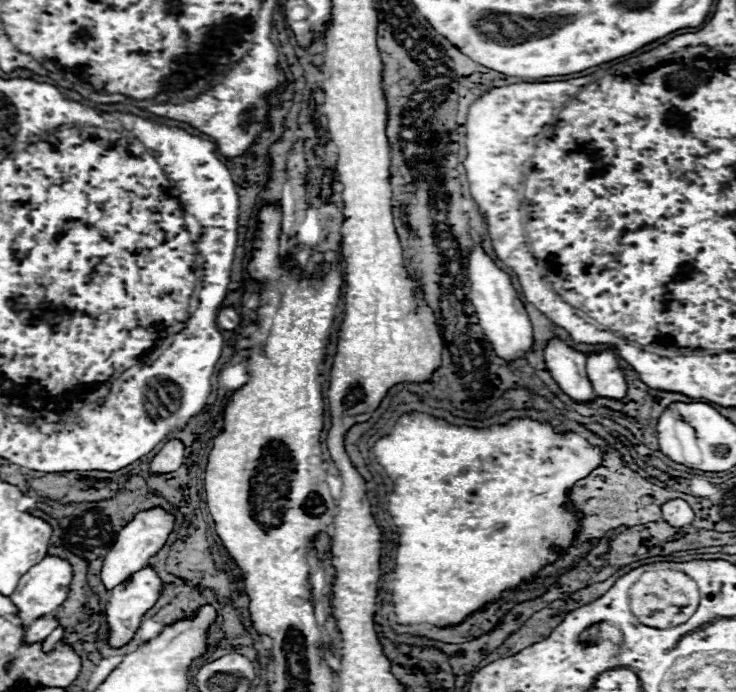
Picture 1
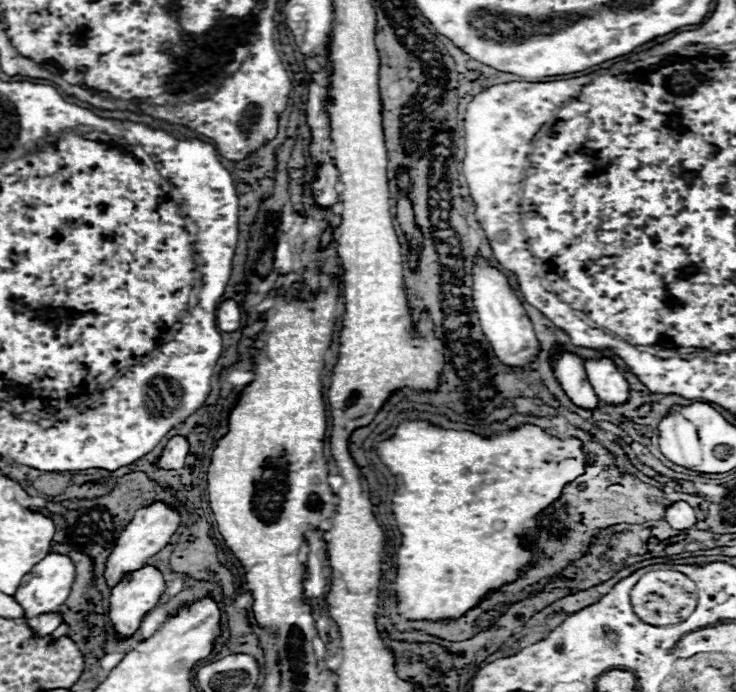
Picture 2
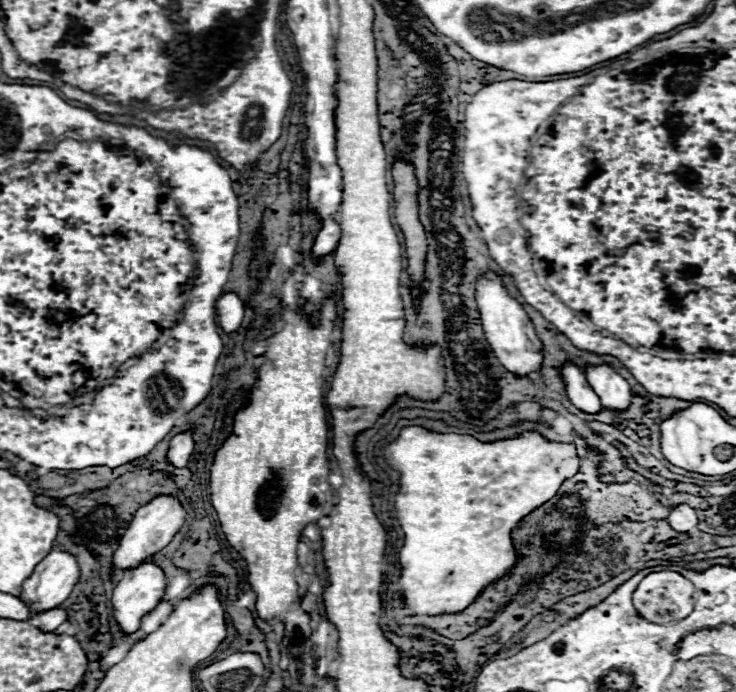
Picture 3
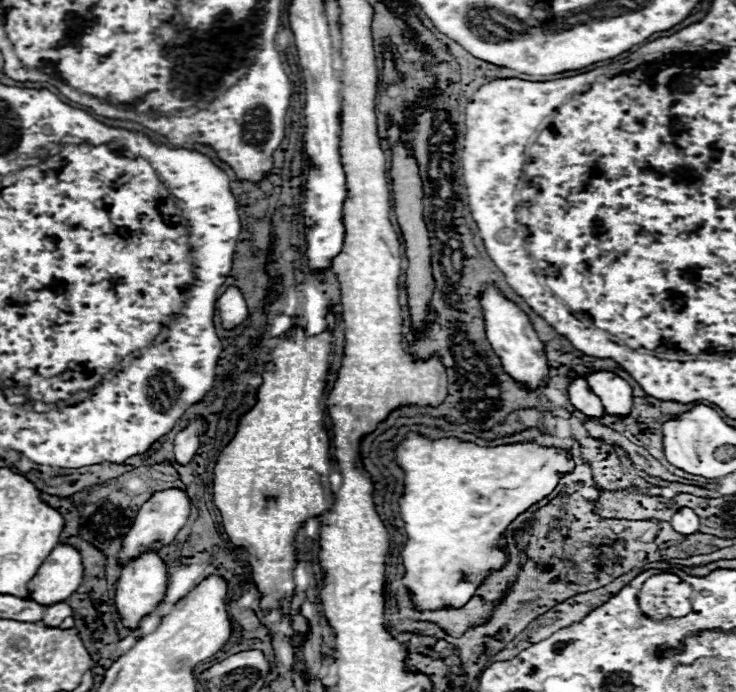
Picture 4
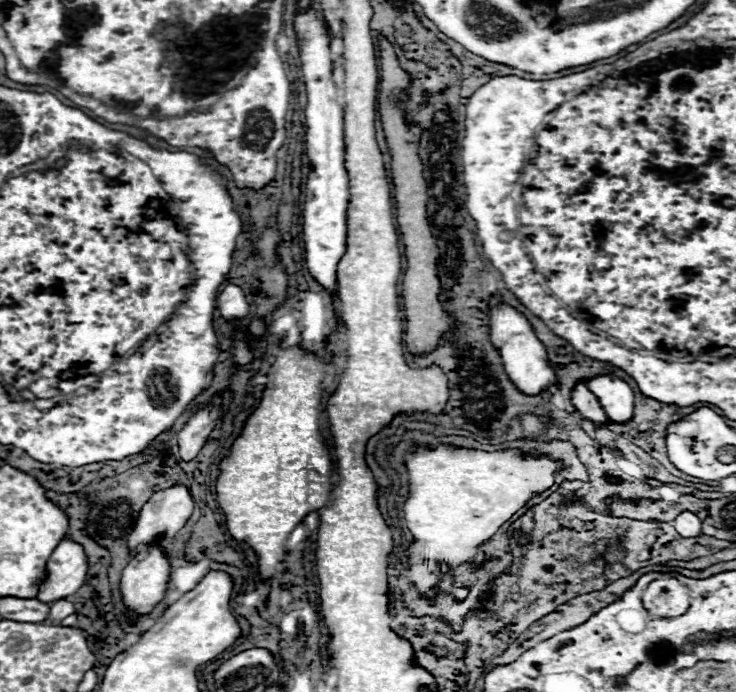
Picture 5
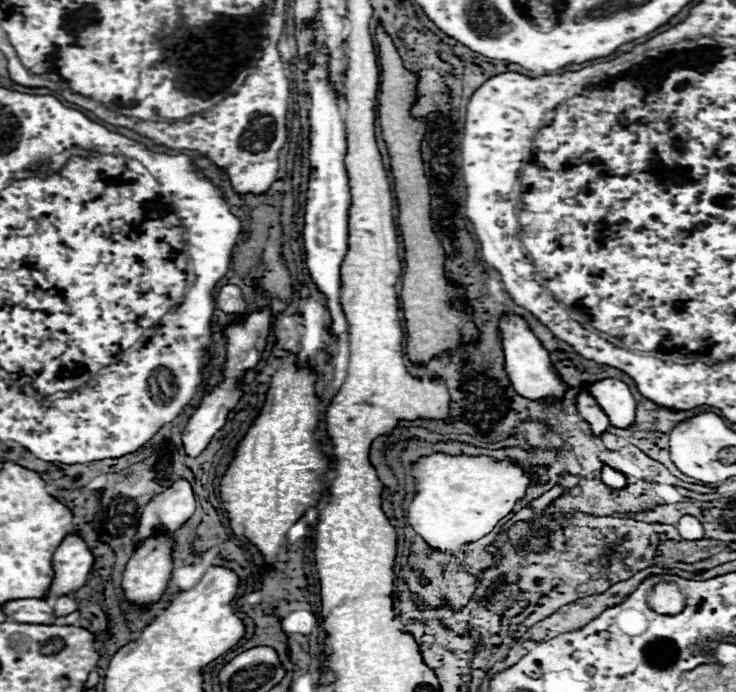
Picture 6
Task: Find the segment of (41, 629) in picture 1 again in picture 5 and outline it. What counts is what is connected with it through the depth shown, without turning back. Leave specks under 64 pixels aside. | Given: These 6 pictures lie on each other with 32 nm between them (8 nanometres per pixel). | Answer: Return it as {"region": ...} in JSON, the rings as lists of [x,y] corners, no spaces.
{"region":[[[64,598],[64,600],[58,600],[50,606],[50,612],[48,612],[48,618],[46,618],[46,624],[58,624],[60,620],[64,620],[66,616],[74,614],[74,606]]]}

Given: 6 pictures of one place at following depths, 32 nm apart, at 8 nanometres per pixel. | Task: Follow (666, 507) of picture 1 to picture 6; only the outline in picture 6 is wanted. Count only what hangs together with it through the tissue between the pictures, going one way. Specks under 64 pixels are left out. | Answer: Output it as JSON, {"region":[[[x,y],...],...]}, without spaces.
{"region":[[[684,514],[684,516],[676,522],[676,528],[678,528],[678,534],[680,534],[682,538],[686,538],[686,540],[700,540],[700,538],[704,538],[704,528],[702,528],[702,524],[700,524],[694,516],[690,516],[690,514]]]}

